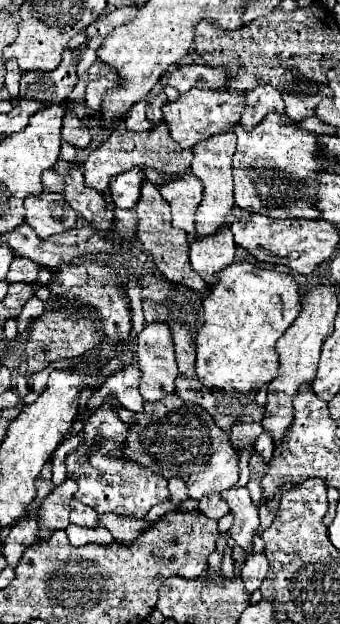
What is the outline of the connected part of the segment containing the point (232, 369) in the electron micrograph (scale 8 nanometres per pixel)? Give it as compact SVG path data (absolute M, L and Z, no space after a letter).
M238 259L218 273L218 283L210 289L210 295L202 301L204 305L204 325L196 333L196 373L208 387L222 389L226 393L250 395L258 391L264 383L270 383L278 373L278 353L276 341L300 315L302 299L300 287L288 273L278 273L272 269L262 269L246 259Z

